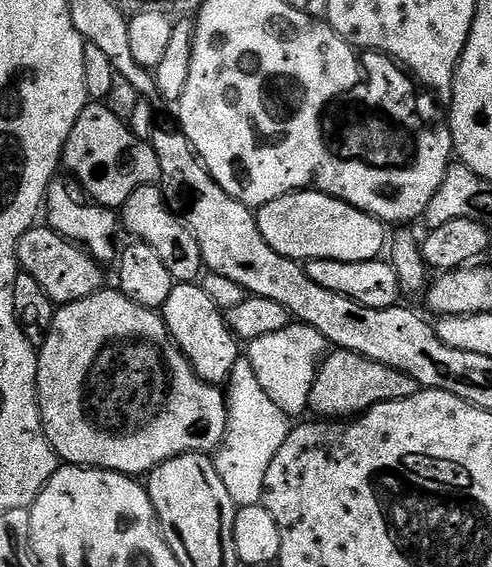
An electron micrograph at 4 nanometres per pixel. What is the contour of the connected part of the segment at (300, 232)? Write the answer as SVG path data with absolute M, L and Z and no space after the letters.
M302 190L289 192L283 198L275 198L275 202L267 202L262 208L256 209L257 225L263 238L281 256L298 262L310 260L334 260L335 262L367 262L378 259L381 251L386 251L386 225L376 220L371 214L343 202L339 198L329 196L326 192Z

